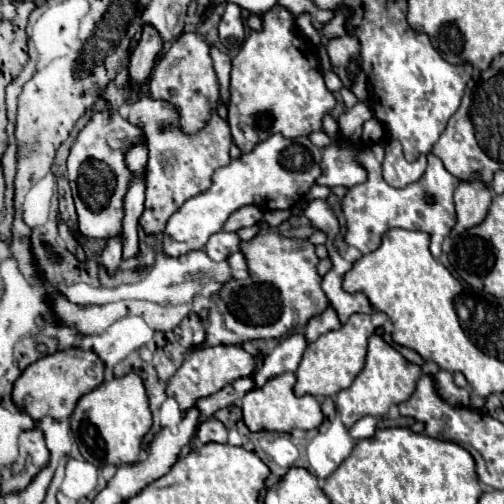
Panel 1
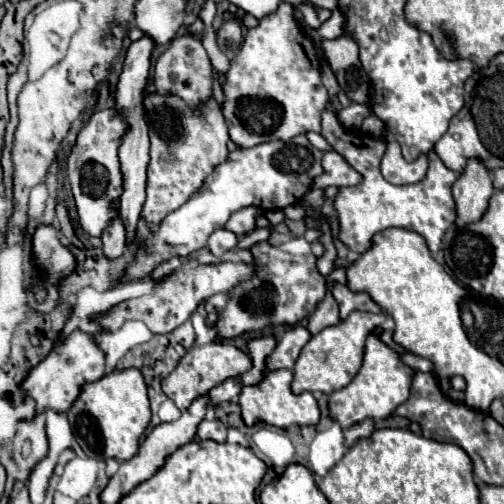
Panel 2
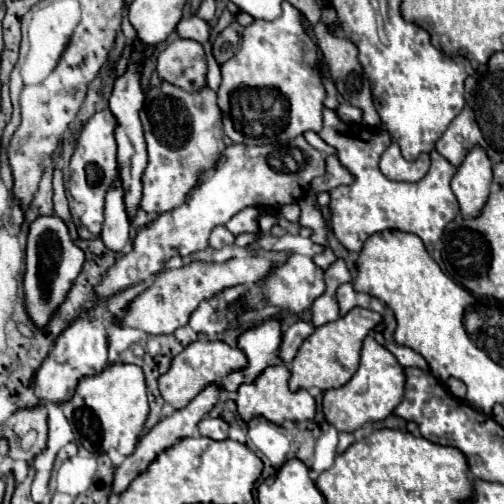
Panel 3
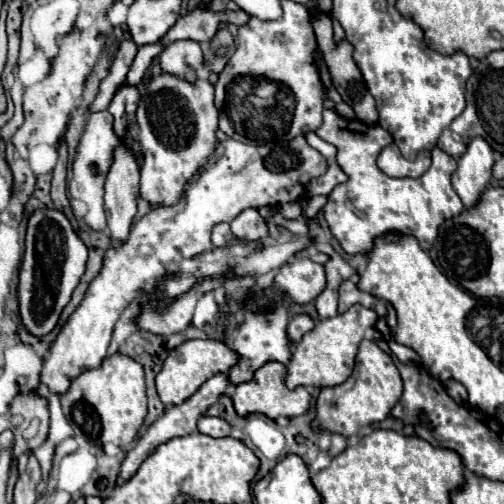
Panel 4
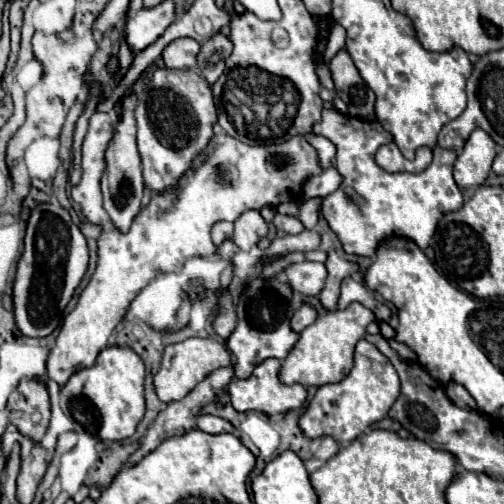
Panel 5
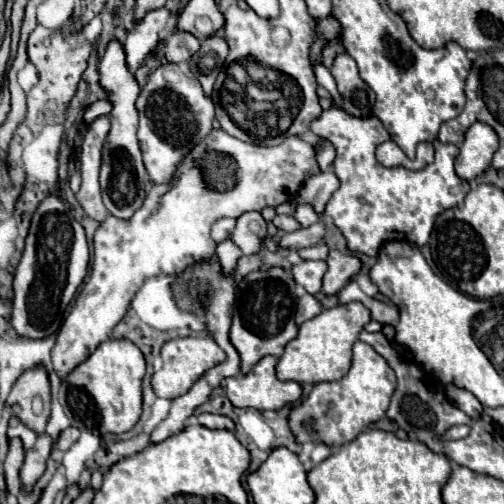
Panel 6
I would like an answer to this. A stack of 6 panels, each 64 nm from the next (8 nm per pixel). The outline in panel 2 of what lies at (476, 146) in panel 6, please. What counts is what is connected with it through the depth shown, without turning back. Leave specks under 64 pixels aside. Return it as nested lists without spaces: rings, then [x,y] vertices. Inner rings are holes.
[[[468,160],[466,170],[458,176],[452,192],[458,212],[456,226],[478,222],[488,208],[490,196],[494,194],[490,170],[486,170],[480,160]]]

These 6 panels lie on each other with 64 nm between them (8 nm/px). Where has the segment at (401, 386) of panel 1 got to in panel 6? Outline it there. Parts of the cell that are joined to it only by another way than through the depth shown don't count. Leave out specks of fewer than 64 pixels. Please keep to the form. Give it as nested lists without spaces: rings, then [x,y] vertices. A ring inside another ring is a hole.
[[[358,340],[354,344],[354,358],[348,374],[336,382],[316,384],[314,390],[302,402],[294,404],[290,412],[290,428],[298,444],[322,442],[332,448],[340,448],[342,444],[352,442],[366,426],[378,422],[386,414],[394,390],[396,390],[394,370],[370,344]]]

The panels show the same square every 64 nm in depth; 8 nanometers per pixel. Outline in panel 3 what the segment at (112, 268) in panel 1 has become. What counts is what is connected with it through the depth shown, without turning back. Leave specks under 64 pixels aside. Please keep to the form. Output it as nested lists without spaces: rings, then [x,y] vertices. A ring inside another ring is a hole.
[[[116,180],[114,188],[110,188],[106,194],[106,220],[100,238],[108,250],[120,254],[130,240],[128,230],[130,222],[124,208],[124,190],[120,188],[120,180]]]

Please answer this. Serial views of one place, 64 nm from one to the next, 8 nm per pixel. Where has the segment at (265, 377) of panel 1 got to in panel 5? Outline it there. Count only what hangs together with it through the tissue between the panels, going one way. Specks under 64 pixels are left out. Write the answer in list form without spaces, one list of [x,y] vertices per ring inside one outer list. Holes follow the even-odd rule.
[[[302,304],[300,308],[298,308],[298,312],[294,312],[294,316],[292,316],[292,320],[290,320],[290,328],[296,332],[296,334],[300,334],[306,326],[310,326],[312,322],[316,320],[316,310],[310,306],[310,304]]]

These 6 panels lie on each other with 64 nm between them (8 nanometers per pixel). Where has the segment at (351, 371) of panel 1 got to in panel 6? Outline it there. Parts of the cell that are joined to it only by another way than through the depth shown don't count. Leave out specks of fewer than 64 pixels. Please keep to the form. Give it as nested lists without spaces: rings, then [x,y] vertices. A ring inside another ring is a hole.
[[[360,302],[338,304],[320,312],[316,318],[304,322],[298,330],[298,338],[288,344],[278,360],[276,372],[280,380],[292,380],[298,384],[318,384],[340,380],[352,364],[352,346],[358,340],[362,328],[370,322],[370,310]]]

